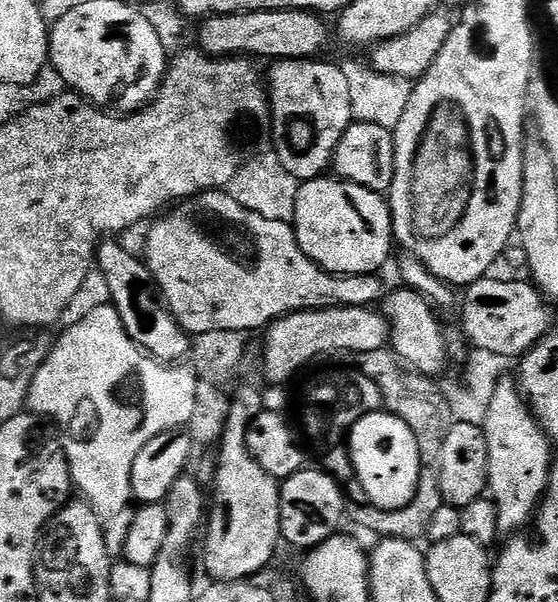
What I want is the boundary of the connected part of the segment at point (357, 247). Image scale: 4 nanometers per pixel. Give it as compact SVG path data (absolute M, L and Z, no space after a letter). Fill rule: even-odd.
M321 176L301 185L294 229L302 252L329 274L383 271L394 251L392 211L388 209L385 195L335 176Z

